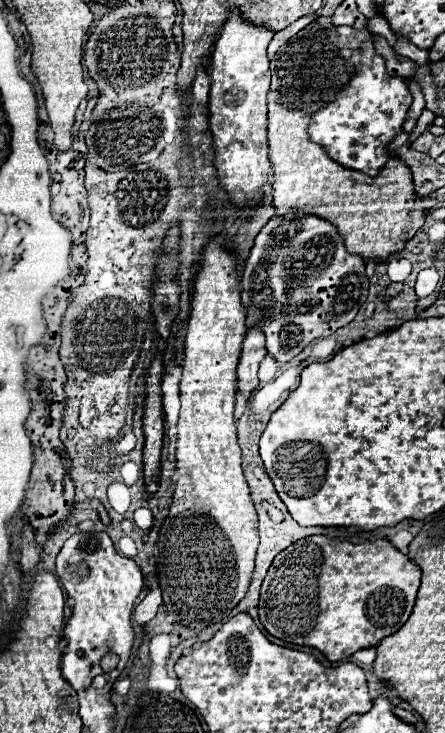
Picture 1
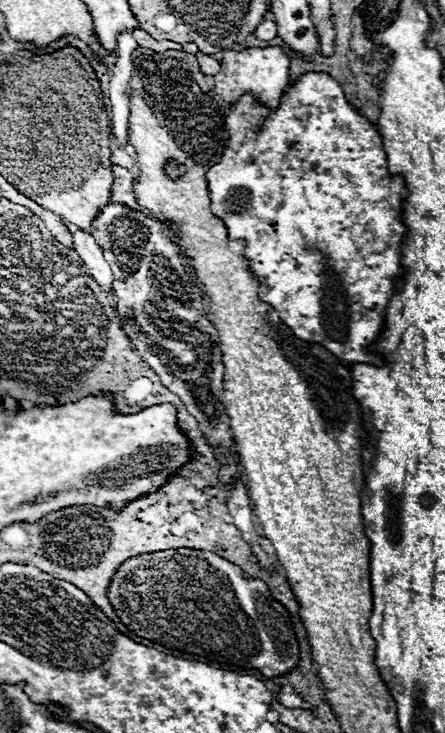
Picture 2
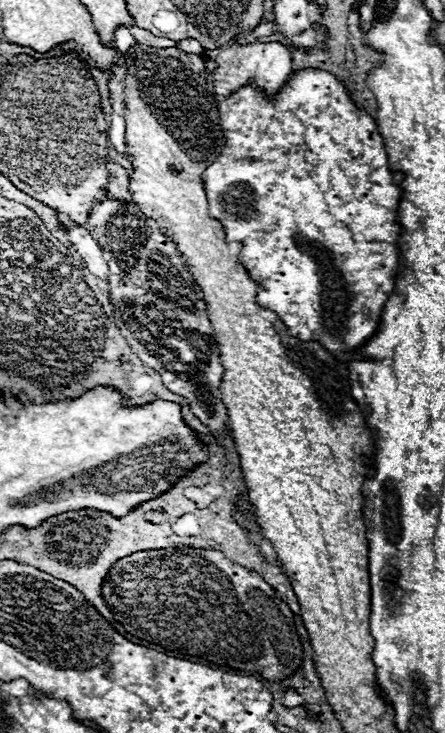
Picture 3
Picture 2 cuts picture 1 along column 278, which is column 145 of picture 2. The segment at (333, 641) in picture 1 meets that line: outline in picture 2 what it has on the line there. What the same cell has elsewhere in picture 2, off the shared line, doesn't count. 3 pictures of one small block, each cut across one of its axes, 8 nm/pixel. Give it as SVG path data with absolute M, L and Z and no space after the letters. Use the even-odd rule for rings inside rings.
M172 548L166 552L132 556L124 562L126 576L114 576L110 588L106 588L106 596L110 596L108 600L120 622L136 636L158 640L156 644L162 644L168 650L196 654L206 660L246 670L260 670L264 678L284 676L298 666L300 646L290 612L272 596L270 588L260 578L250 578L242 568L214 552L192 548Z

